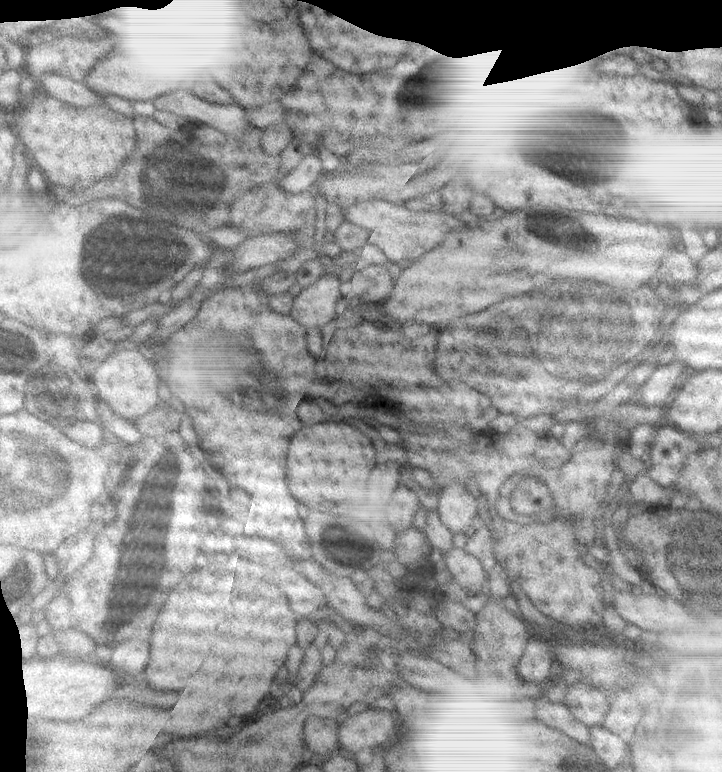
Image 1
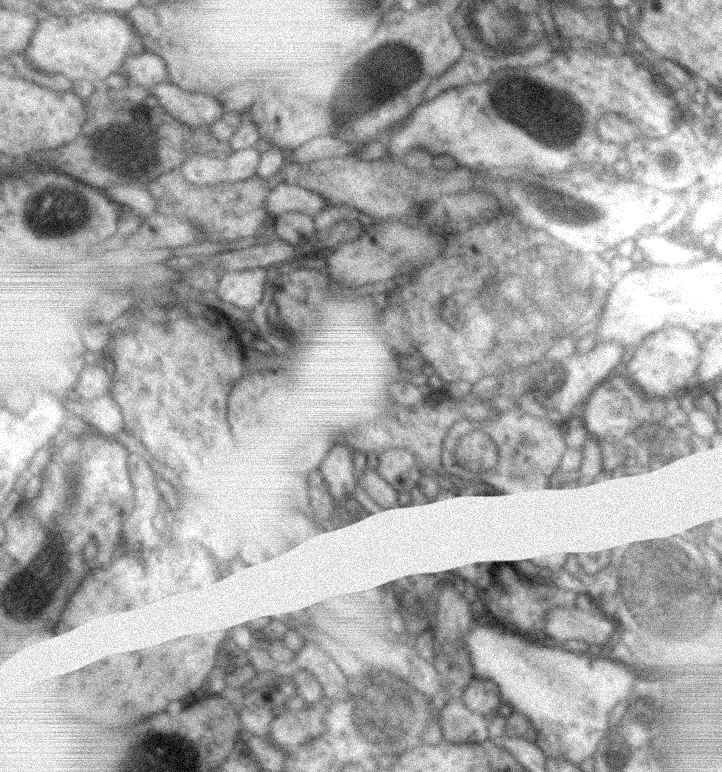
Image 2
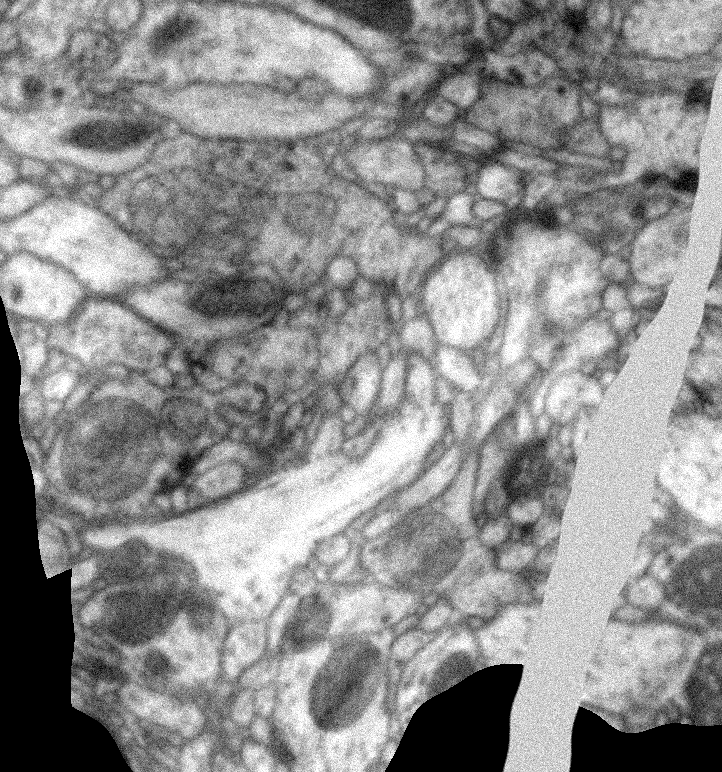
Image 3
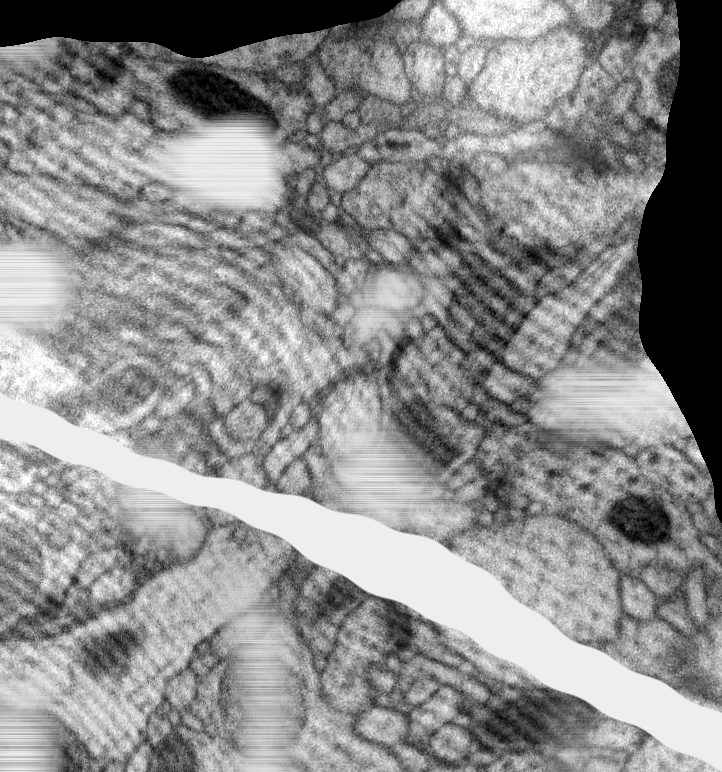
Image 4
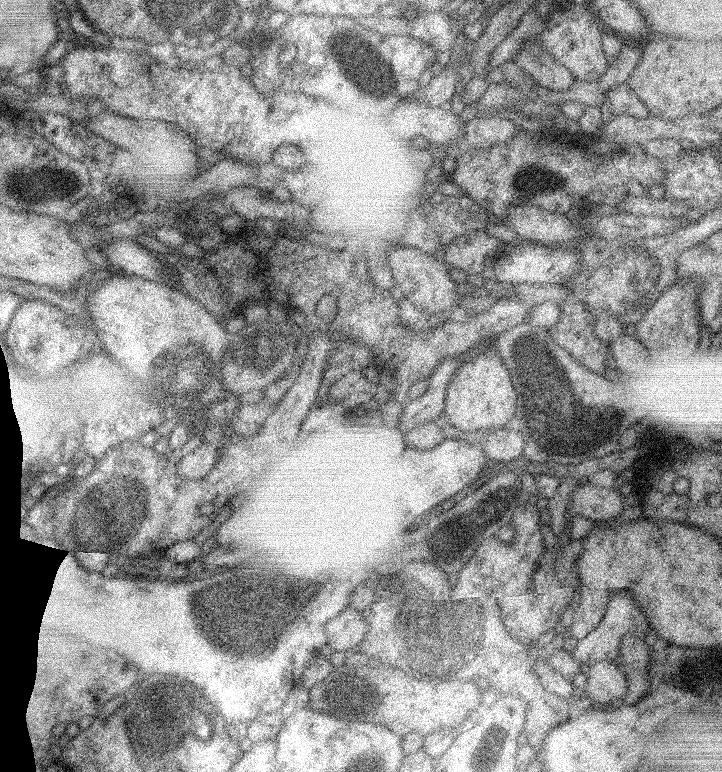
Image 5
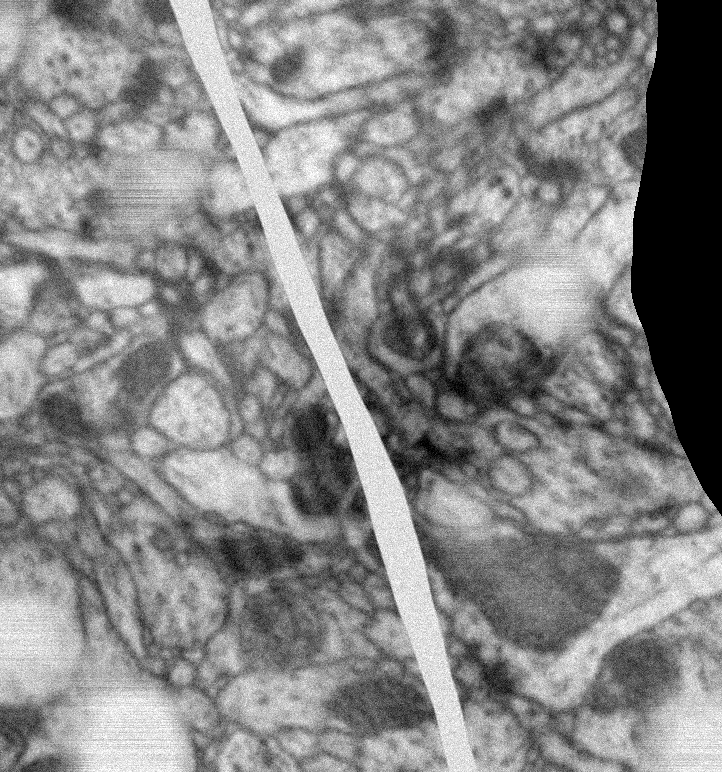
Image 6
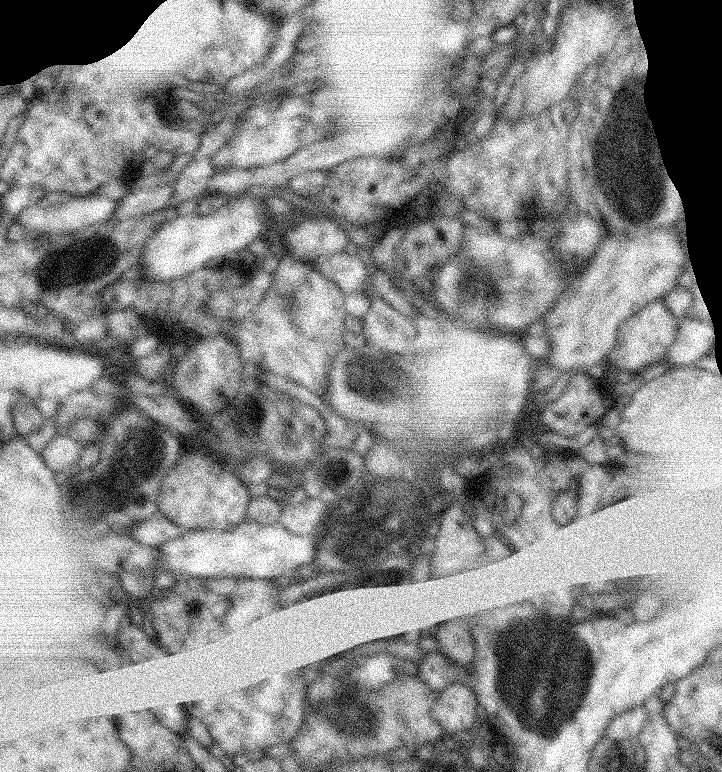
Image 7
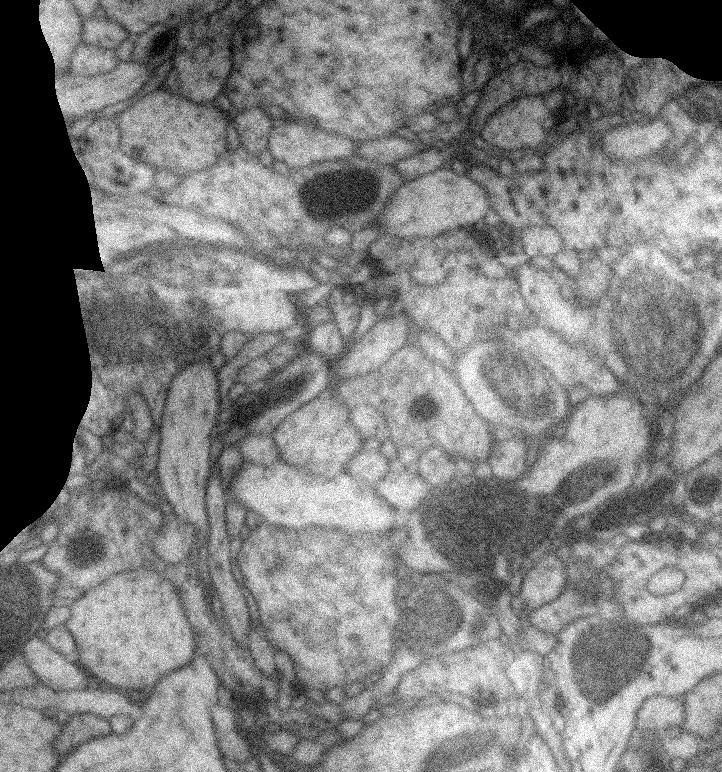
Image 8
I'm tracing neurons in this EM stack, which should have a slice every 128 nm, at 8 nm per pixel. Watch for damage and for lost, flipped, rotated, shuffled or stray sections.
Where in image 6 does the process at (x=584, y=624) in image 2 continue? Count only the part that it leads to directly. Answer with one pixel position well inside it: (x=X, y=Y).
(x=442, y=502)

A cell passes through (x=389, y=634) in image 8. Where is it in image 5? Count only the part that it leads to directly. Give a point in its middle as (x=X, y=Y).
(x=489, y=589)

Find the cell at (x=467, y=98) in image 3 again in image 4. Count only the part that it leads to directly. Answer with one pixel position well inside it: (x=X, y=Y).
(x=338, y=178)

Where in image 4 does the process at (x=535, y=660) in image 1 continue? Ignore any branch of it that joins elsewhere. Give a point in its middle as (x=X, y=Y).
(x=177, y=693)

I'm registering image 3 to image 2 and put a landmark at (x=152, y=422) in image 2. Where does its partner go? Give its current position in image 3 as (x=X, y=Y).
(x=570, y=302)

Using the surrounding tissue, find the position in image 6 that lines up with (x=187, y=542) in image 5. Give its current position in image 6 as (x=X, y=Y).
(x=532, y=510)

